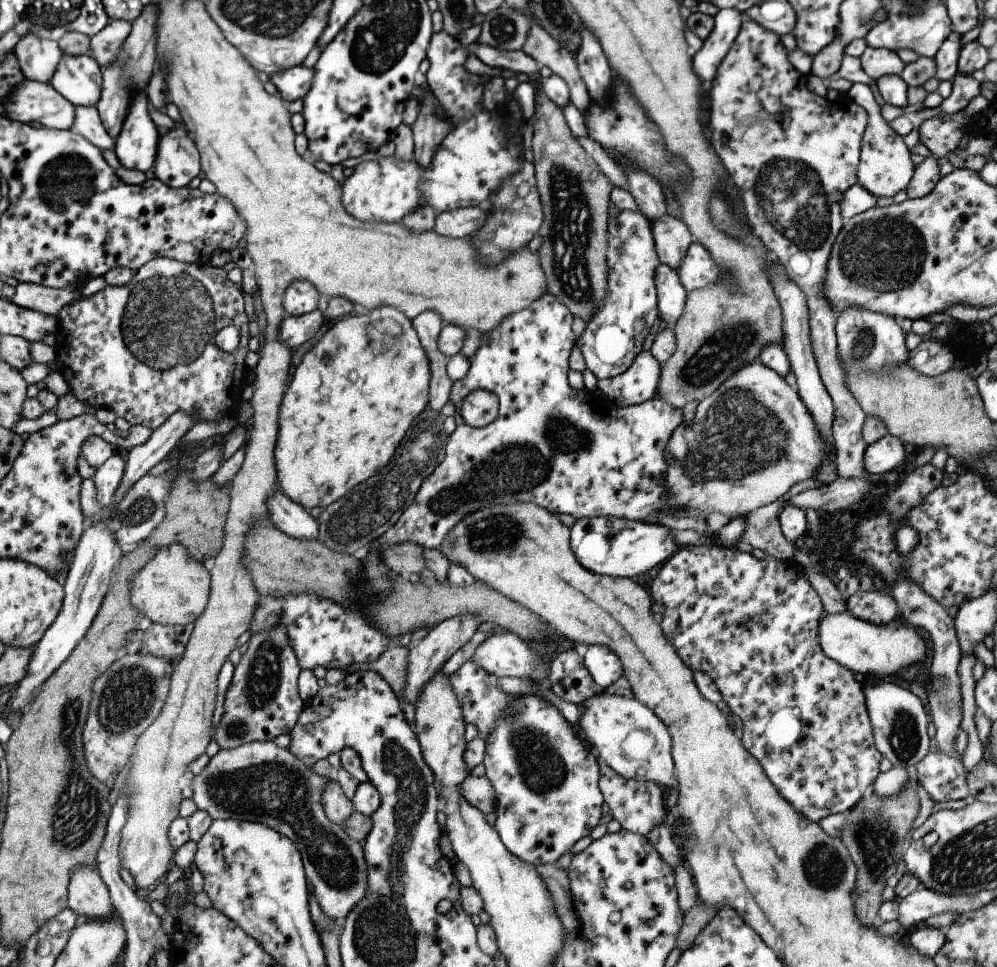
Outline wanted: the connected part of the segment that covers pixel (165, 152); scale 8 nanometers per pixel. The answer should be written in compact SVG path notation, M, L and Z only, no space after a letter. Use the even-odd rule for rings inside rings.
M173 122L171 129L159 130L152 172L171 188L187 186L192 178L201 176L197 148L183 123Z

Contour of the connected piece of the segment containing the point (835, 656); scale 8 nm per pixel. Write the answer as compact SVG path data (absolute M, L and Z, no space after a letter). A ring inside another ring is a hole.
M848 611L828 614L819 621L819 645L823 654L850 670L856 677L875 674L879 678L897 674L901 668L923 663L926 643L915 627L903 620L893 620L886 625L876 625L851 616Z

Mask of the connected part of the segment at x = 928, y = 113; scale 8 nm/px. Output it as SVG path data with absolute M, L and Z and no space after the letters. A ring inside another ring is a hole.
M956 72L954 74L951 91L947 98L941 100L941 104L933 109L925 109L918 112L919 120L925 118L938 117L939 114L955 114L963 110L971 98L977 96L980 92L980 83L975 81L971 75L963 76Z

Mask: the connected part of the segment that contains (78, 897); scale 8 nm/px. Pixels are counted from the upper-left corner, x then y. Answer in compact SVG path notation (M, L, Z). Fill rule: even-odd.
M75 866L67 884L66 908L87 919L110 918L114 912L107 887L93 866Z

